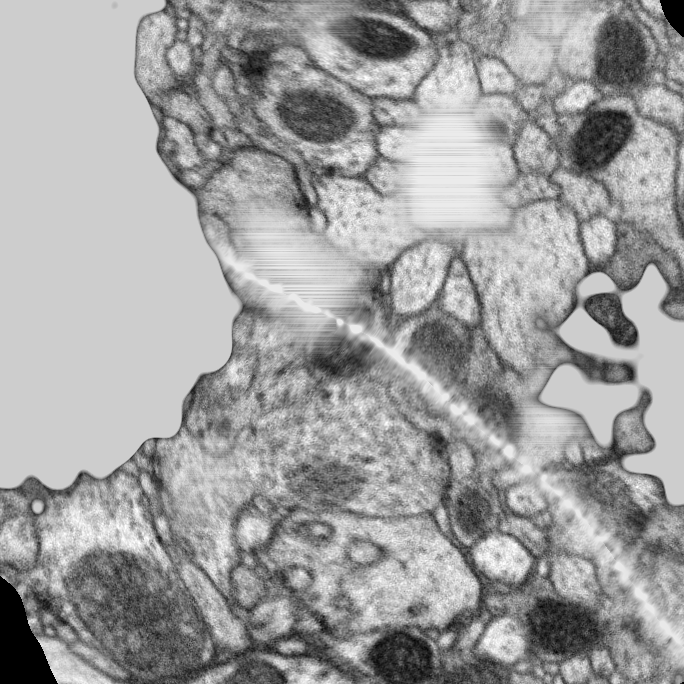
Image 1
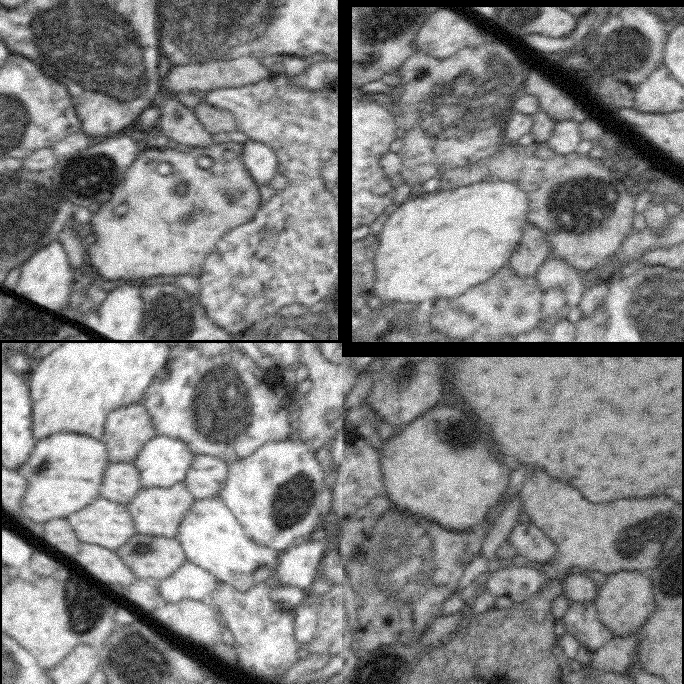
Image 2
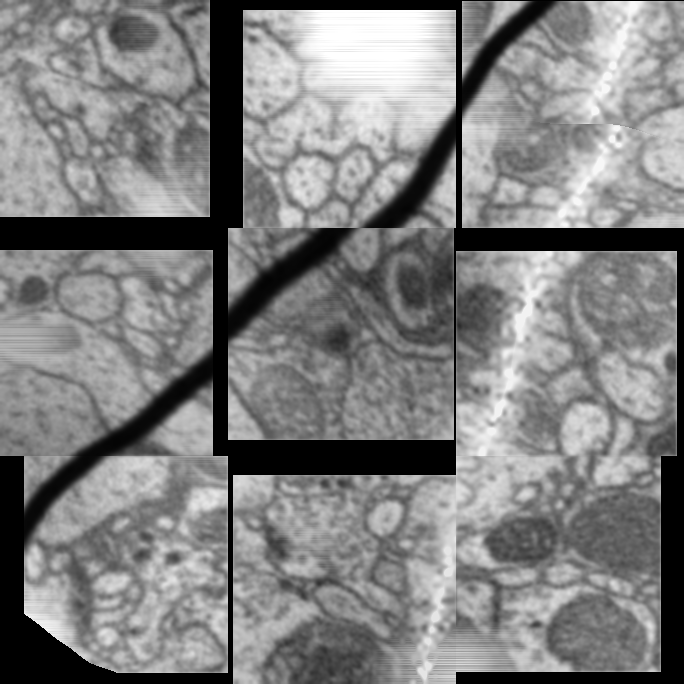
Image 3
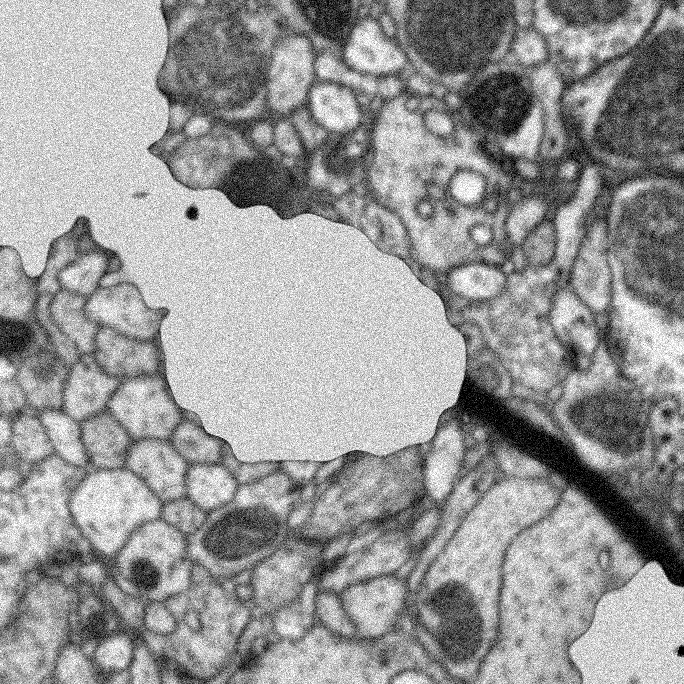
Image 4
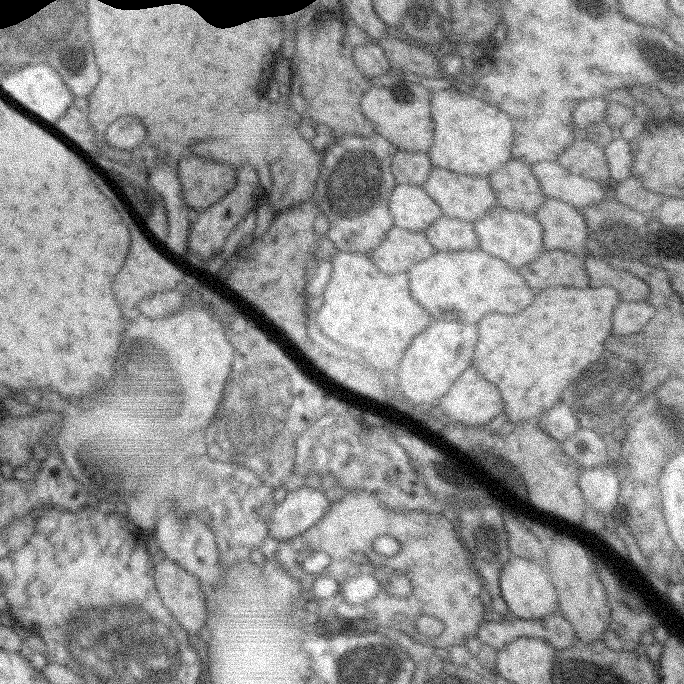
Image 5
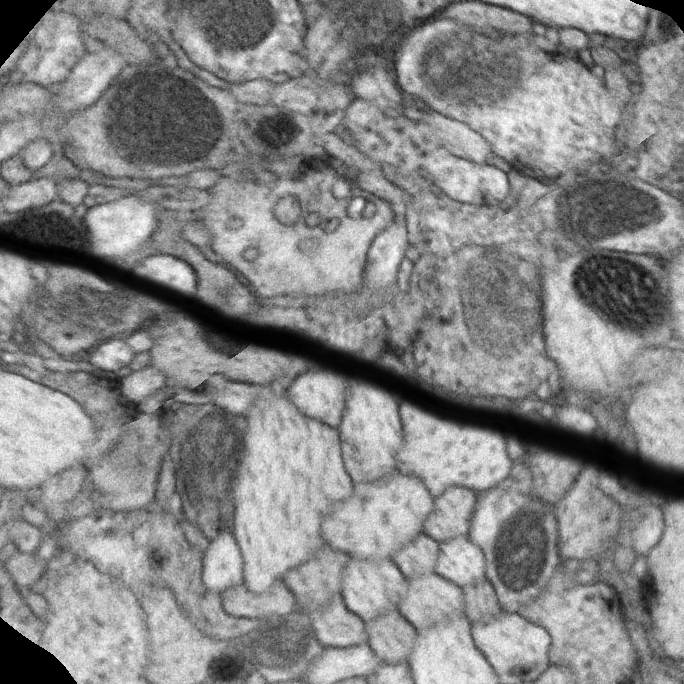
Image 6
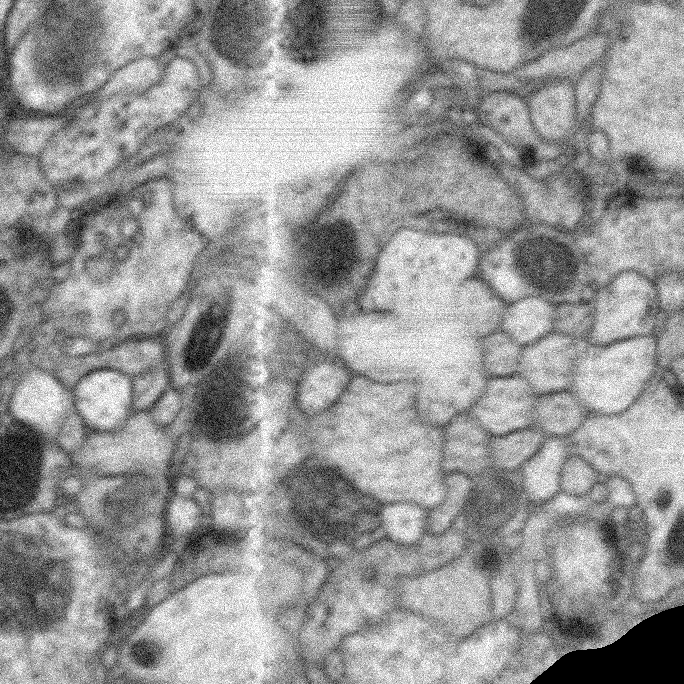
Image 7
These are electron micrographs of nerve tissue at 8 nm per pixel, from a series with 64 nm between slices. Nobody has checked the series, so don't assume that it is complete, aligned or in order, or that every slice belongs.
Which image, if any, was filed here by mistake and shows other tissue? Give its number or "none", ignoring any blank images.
none

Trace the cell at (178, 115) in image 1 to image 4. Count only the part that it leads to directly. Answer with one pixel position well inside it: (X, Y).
(331, 615)

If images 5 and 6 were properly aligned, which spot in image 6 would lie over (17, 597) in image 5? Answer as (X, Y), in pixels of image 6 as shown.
(588, 77)

